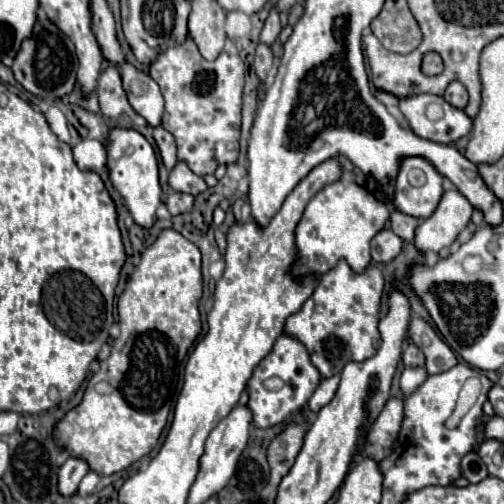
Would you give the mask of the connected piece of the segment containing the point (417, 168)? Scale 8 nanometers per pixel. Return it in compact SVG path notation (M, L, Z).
M404 159L394 183L396 209L418 219L428 219L444 195L442 175L426 159Z

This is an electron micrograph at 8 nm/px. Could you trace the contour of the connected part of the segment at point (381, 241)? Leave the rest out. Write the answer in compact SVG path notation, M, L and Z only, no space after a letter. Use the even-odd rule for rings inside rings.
M382 229L372 239L372 259L376 263L388 263L402 251L402 239L390 229Z

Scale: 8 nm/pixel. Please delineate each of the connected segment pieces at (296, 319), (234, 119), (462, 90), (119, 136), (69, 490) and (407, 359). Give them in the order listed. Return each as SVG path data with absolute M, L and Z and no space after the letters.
M340 261L332 271L320 277L314 293L302 305L302 309L286 319L284 335L300 341L312 365L326 379L338 373L350 355L352 361L364 361L372 357L380 347L378 321L380 321L380 297L384 293L384 277L378 267L370 265L364 273L352 273L348 263Z
M188 37L184 43L166 49L156 57L150 65L152 79L160 85L164 95L164 119L162 127L170 131L178 145L178 161L184 161L196 175L204 177L214 173L218 165L232 165L238 161L240 149L240 107L242 107L242 85L244 85L246 65L238 55L220 53L216 61L206 61L200 53L196 43Z
M452 81L444 93L444 99L454 105L456 109L464 109L468 103L468 91L460 81Z
M112 129L110 141L108 141L108 169L110 169L110 181L120 191L120 195L126 199L128 211L134 217L134 221L150 229L156 221L156 209L162 203L162 189L158 181L158 161L154 155L152 145L134 129Z
M68 457L68 461L60 467L60 493L64 497L70 497L78 491L78 485L82 477L90 471L88 463L78 457Z
M406 343L402 361L406 367L420 367L420 365L424 365L424 353L414 343Z

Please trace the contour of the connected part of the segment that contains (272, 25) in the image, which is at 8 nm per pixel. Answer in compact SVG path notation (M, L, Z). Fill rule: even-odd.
M272 9L270 17L266 19L264 29L262 29L262 33L260 33L260 41L262 41L264 45L272 47L272 43L276 41L276 37L278 37L280 29L282 29L282 27L280 27L280 19L278 19L278 11L276 11L276 9Z

